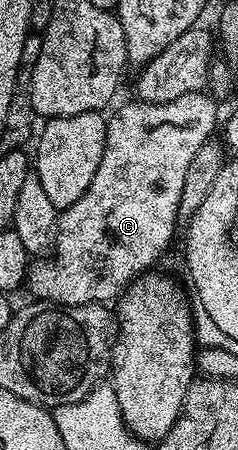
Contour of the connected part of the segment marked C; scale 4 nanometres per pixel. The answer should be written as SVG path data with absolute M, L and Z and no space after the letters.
M211 93L187 94L178 96L178 100L169 102L142 102L132 100L129 106L124 106L113 118L107 119L106 128L106 152L102 152L102 164L98 164L98 172L94 172L94 180L90 180L90 188L74 204L70 204L65 210L59 211L56 220L56 241L50 251L50 256L41 257L33 261L28 268L26 279L27 289L32 289L31 297L41 302L54 302L58 306L77 306L78 304L108 304L119 299L120 295L128 289L128 285L139 278L141 274L149 271L156 261L164 254L164 249L172 242L176 234L176 222L181 221L180 201L182 200L182 183L186 181L186 168L190 168L190 160L194 160L198 148L206 144L213 137L212 129L216 126L217 99Z

